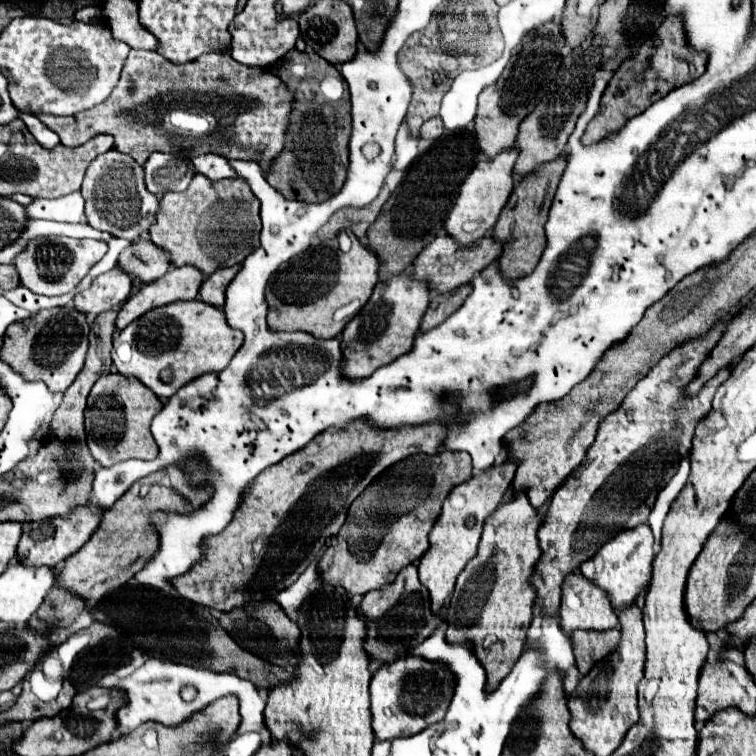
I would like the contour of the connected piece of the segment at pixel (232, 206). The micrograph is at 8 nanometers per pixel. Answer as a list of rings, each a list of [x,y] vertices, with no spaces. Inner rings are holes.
[[[197,175],[185,191],[165,193],[155,215],[157,223],[149,229],[149,239],[153,245],[167,249],[171,265],[195,265],[201,273],[211,275],[219,267],[233,267],[245,261],[245,257],[259,247],[259,233],[253,231],[245,205],[227,201],[227,197],[243,197],[243,201],[255,197],[245,181],[223,179],[219,183],[207,183],[211,181]]]

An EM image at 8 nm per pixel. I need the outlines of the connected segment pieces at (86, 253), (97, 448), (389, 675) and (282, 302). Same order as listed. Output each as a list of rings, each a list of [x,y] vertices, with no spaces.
[[[51,237],[51,239],[35,239],[29,247],[17,255],[15,267],[19,271],[21,283],[37,293],[47,297],[65,295],[79,285],[79,281],[89,273],[89,269],[107,253],[107,243],[93,239],[71,239],[71,237]]]
[[[109,373],[97,379],[85,409],[87,445],[93,459],[103,467],[111,467],[125,459],[155,459],[157,443],[149,431],[149,425],[159,409],[161,401],[137,379],[121,377],[117,373]]]
[[[405,655],[403,659],[375,671],[369,683],[369,693],[375,737],[381,741],[391,741],[397,737],[411,737],[445,717],[453,693],[453,677],[441,665]]]
[[[355,237],[351,241],[353,245],[347,253],[341,253],[331,243],[321,243],[277,269],[265,289],[265,301],[269,305],[267,325],[271,331],[305,331],[317,339],[333,339],[341,335],[349,319],[335,323],[333,313],[353,299],[365,305],[377,283],[379,267],[379,261],[371,249],[363,247]]]

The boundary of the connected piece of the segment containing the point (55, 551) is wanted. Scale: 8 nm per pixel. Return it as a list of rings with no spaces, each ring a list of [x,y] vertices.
[[[85,505],[85,507],[77,507],[67,519],[53,519],[49,523],[43,521],[43,523],[35,525],[35,529],[31,529],[27,525],[27,527],[23,527],[23,535],[17,545],[17,557],[19,557],[19,561],[23,561],[23,565],[57,567],[63,559],[67,559],[69,555],[73,555],[75,551],[79,551],[85,545],[85,541],[97,529],[99,519],[101,519],[101,509],[97,509],[95,505]]]

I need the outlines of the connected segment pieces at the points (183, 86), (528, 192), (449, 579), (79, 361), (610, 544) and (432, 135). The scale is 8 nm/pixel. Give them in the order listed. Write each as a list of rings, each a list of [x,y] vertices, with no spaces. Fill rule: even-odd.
[[[131,49],[121,79],[103,105],[95,105],[71,117],[41,113],[35,113],[35,117],[55,131],[67,147],[79,147],[101,133],[113,135],[113,149],[131,155],[139,165],[155,151],[185,159],[203,153],[219,153],[221,157],[257,161],[263,165],[271,163],[283,151],[293,101],[293,93],[273,71],[239,65],[229,53],[207,53],[197,61],[175,65],[155,51]],[[131,85],[135,85],[135,91],[129,91]],[[183,103],[199,103],[199,115],[209,121],[207,133],[197,135],[171,125],[169,113],[175,107],[183,107]]]
[[[557,157],[555,161],[543,163],[533,175],[515,183],[515,189],[513,189],[507,205],[503,207],[503,213],[499,215],[499,221],[495,223],[495,229],[493,229],[493,239],[497,239],[503,247],[497,261],[499,261],[501,275],[505,279],[525,277],[525,275],[533,273],[533,269],[537,267],[543,247],[545,247],[545,229],[543,227],[547,221],[547,213],[549,213],[557,183],[561,179],[563,167],[565,167],[565,157]]]
[[[505,461],[499,467],[489,467],[485,473],[481,473],[481,477],[471,477],[469,481],[457,485],[443,501],[443,511],[435,527],[429,533],[431,547],[417,565],[419,581],[429,589],[431,611],[435,615],[439,613],[439,609],[447,603],[449,595],[453,593],[457,575],[463,571],[467,561],[475,557],[483,523],[487,521],[487,517],[491,517],[491,513],[497,509],[503,495],[509,491],[515,469],[517,469],[515,461]]]
[[[73,307],[47,309],[21,323],[7,327],[1,347],[1,361],[15,369],[25,381],[43,381],[51,393],[63,393],[83,367],[89,343],[87,317]]]
[[[639,525],[631,531],[623,531],[617,537],[613,537],[611,541],[607,541],[595,557],[591,557],[589,561],[585,561],[579,571],[583,577],[587,577],[587,581],[591,581],[593,585],[599,585],[611,599],[611,607],[617,611],[619,607],[627,607],[633,605],[637,601],[637,597],[643,593],[643,589],[649,585],[651,581],[651,563],[653,563],[653,535],[649,525]]]
[[[439,117],[429,119],[429,121],[423,123],[423,127],[421,127],[421,137],[423,137],[423,139],[435,141],[435,139],[439,139],[441,135],[443,135],[443,121],[441,121]]]

